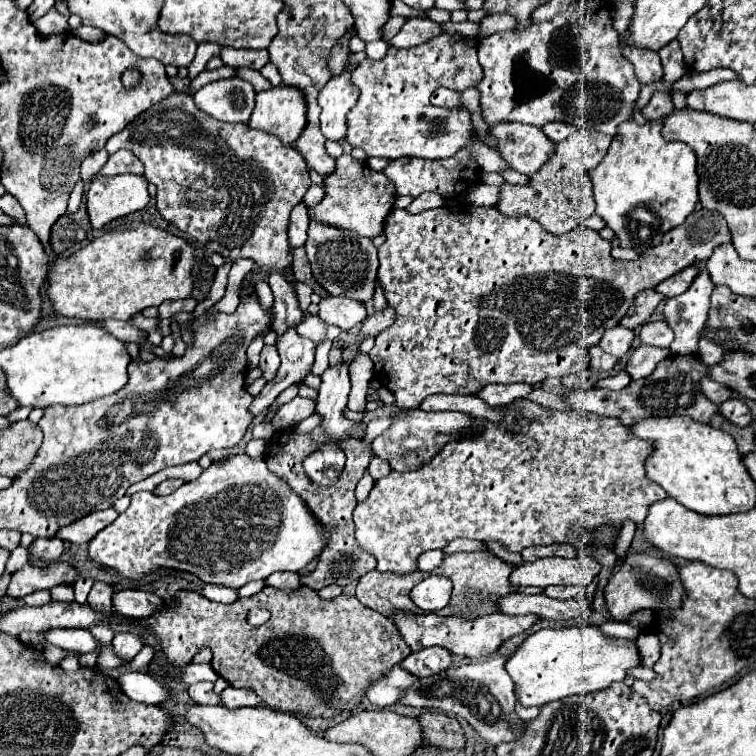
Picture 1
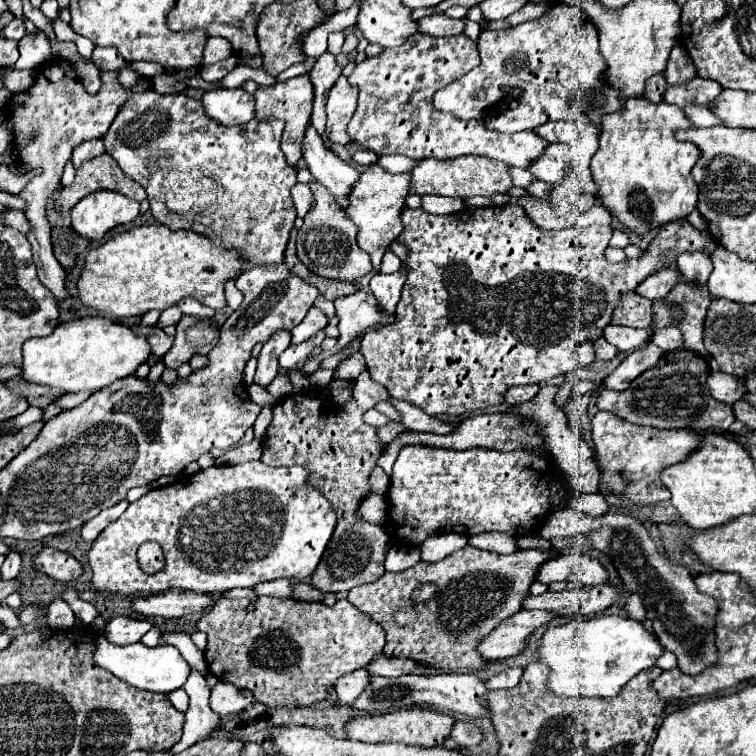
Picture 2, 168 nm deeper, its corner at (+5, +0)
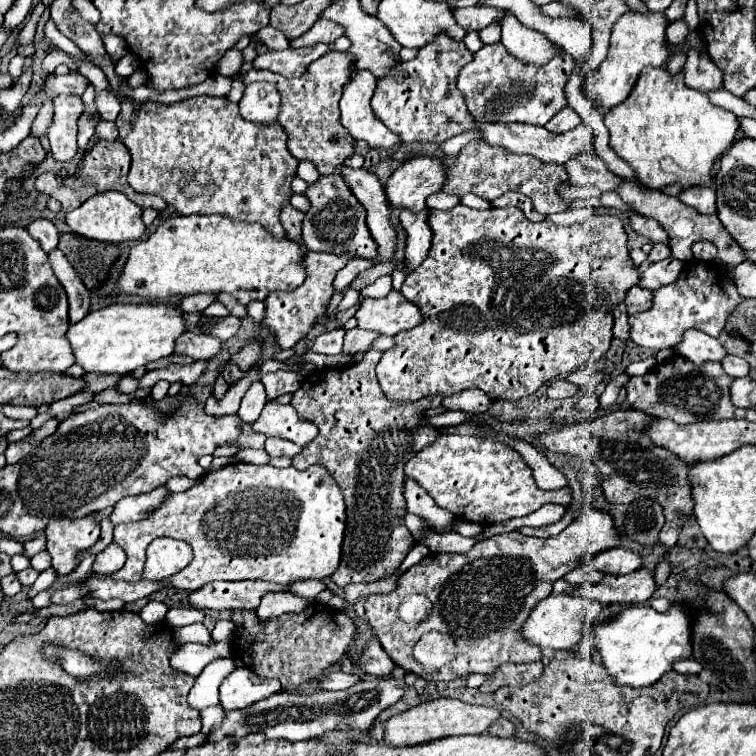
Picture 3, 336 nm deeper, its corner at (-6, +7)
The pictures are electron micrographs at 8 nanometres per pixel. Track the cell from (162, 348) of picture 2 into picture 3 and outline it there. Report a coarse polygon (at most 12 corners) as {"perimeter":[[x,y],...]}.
{"perimeter":[[194,332],[176,340],[174,354],[210,360],[222,342]]}

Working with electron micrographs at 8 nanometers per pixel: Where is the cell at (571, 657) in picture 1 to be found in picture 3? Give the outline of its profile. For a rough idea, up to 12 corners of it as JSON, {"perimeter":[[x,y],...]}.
{"perimeter":[[630,606],[594,624],[618,686],[690,658],[690,610]]}

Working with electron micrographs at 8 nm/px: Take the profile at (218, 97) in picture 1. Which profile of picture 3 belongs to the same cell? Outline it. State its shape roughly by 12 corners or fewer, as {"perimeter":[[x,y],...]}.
{"perimeter":[[252,82],[240,100],[240,114],[270,124],[280,112],[272,84]]}

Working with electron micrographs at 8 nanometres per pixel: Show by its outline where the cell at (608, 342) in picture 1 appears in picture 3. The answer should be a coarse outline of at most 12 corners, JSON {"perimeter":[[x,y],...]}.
{"perimeter":[[688,262],[628,318],[630,338],[674,348],[716,338],[742,302],[720,266]]}

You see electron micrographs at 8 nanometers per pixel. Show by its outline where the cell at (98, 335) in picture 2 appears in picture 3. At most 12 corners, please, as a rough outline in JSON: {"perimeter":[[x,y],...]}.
{"perimeter":[[112,304],[72,324],[86,372],[122,376],[174,352],[172,304]]}

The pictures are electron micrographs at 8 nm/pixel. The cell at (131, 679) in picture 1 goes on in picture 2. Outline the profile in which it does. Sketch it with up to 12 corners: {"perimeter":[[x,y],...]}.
{"perimeter":[[183,689],[171,691],[167,697],[181,713],[189,707],[189,697]]}

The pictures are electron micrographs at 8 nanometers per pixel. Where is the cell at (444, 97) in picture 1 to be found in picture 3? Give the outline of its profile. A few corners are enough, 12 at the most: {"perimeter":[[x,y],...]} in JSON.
{"perimeter":[[486,44],[458,90],[478,122],[544,126],[568,106],[576,60],[544,66]]}

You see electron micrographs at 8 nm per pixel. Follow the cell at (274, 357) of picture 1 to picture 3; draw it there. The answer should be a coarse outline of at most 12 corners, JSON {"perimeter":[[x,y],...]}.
{"perimeter":[[276,436],[266,438],[270,456],[296,456],[302,448]]}

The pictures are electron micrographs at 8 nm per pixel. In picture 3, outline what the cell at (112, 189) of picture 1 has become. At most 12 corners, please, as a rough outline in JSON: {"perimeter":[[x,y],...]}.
{"perimeter":[[100,192],[66,214],[72,232],[138,240],[142,208],[126,194]]}

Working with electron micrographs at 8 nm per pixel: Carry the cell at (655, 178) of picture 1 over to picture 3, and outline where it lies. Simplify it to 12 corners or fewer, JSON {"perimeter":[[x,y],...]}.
{"perimeter":[[644,68],[610,148],[652,190],[708,186],[738,118]]}

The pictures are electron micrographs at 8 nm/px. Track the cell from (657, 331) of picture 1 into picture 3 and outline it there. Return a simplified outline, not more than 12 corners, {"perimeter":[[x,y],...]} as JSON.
{"perimeter":[[686,330],[676,352],[694,364],[720,362],[726,350],[716,338]]}

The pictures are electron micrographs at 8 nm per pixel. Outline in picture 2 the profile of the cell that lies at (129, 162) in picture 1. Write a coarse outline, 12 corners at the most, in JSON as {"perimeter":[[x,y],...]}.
{"perimeter":[[103,153],[75,171],[75,181],[53,201],[69,211],[85,195],[117,191],[137,203],[141,185],[121,175],[117,161]]}

